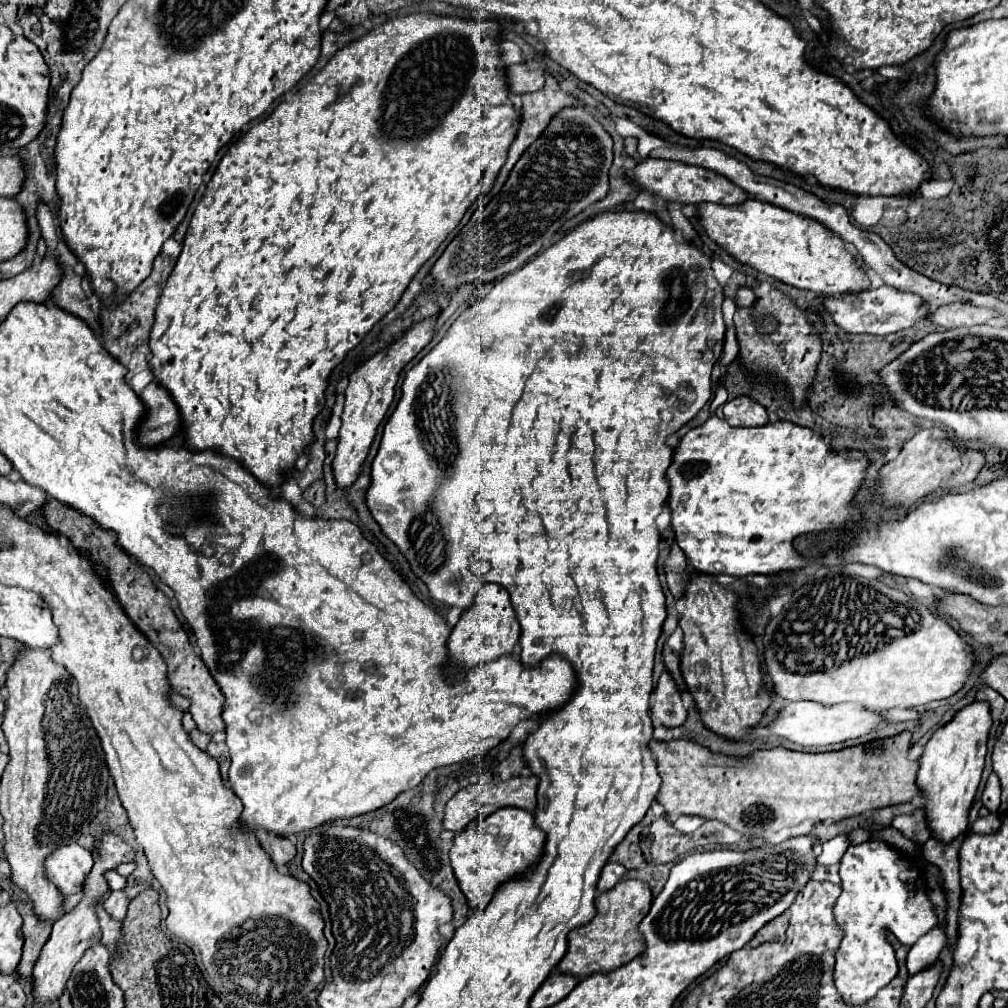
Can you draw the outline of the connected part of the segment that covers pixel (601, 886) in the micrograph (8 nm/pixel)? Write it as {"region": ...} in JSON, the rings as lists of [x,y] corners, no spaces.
{"region":[[[606,863],[604,865],[604,869],[602,869],[602,873],[600,873],[600,879],[598,879],[598,885],[596,885],[596,889],[598,891],[608,891],[608,889],[612,889],[622,877],[624,877],[624,867],[622,865],[618,865],[618,863]]]}

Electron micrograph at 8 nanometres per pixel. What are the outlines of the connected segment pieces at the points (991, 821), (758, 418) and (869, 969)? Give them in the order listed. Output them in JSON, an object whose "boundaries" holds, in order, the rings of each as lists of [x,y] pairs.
{"boundaries":[[[[988,813],[986,817],[980,817],[972,823],[972,831],[974,833],[992,833],[1000,827],[1000,819],[994,813]]],[[[740,395],[724,405],[724,417],[734,427],[766,425],[766,409],[754,399]]],[[[868,841],[862,845],[850,845],[840,863],[840,877],[842,877],[842,895],[834,905],[834,917],[844,931],[842,945],[836,951],[836,971],[834,981],[836,989],[850,1005],[862,1005],[872,999],[882,987],[890,983],[890,979],[898,973],[896,957],[892,955],[892,947],[886,941],[886,929],[898,937],[904,945],[914,945],[918,937],[934,929],[938,917],[936,911],[926,895],[924,883],[924,867],[912,863],[906,853],[892,849],[884,841]]]]}

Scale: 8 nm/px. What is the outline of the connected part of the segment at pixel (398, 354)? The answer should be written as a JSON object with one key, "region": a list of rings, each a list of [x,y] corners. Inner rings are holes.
{"region":[[[438,317],[434,319],[426,319],[416,323],[414,327],[410,327],[410,331],[406,331],[398,341],[390,343],[388,347],[384,347],[380,353],[376,353],[374,357],[370,357],[368,361],[364,361],[348,379],[348,387],[346,387],[346,399],[344,399],[344,411],[342,411],[342,427],[340,427],[340,437],[338,437],[338,449],[336,449],[336,457],[332,461],[332,473],[336,479],[336,485],[340,489],[348,489],[356,479],[358,473],[362,471],[362,465],[370,453],[370,445],[376,437],[378,425],[382,423],[392,399],[394,399],[394,387],[398,383],[400,371],[430,343],[432,339],[432,329]]]}

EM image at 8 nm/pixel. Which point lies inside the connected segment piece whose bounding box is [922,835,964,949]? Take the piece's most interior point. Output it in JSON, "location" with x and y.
{"location":[945,857]}

